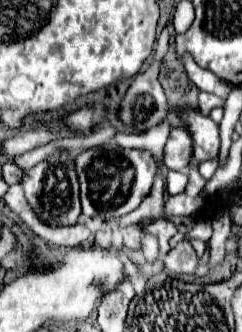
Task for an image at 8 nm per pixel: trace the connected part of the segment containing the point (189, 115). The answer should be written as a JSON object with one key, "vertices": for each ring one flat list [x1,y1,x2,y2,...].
{"vertices":[[193,108,183,114,183,122,193,132,193,158,197,158,199,162,215,160,221,146,219,126]]}

